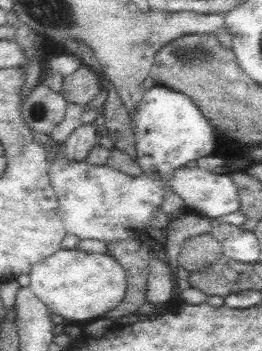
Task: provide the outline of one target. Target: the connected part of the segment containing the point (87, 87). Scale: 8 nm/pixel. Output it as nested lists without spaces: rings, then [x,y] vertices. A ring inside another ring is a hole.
[[[87,65],[80,66],[74,74],[64,77],[62,95],[67,103],[82,106],[90,103],[101,90],[98,75]]]

